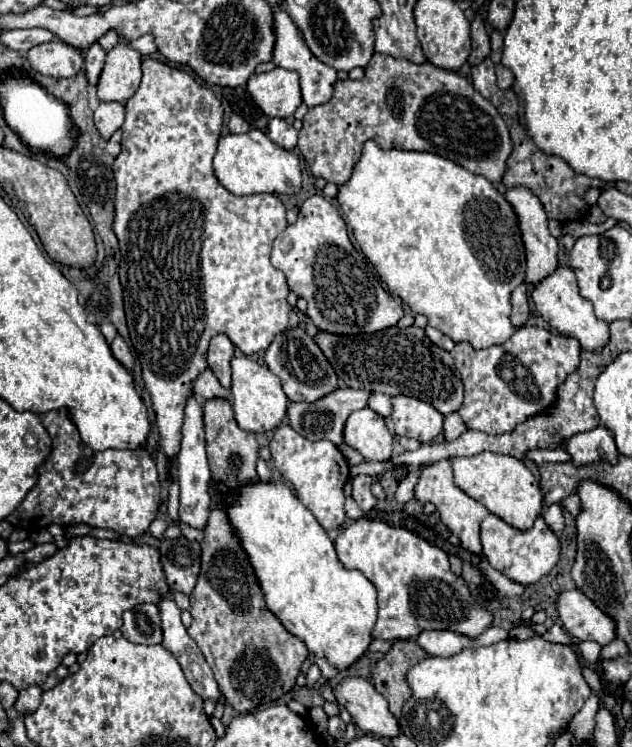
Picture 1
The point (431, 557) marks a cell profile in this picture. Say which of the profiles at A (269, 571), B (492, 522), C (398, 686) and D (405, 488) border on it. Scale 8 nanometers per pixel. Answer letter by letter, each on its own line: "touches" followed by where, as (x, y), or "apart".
A: touches (366, 578)
B: apart
C: touches (407, 639)
D: apart

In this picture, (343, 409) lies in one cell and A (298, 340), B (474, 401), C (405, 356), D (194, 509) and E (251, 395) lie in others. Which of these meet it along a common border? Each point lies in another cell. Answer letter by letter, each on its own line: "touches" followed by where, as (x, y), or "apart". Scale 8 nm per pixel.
A: touches (315, 400)
B: apart
C: touches (356, 388)
D: apart
E: touches (286, 411)

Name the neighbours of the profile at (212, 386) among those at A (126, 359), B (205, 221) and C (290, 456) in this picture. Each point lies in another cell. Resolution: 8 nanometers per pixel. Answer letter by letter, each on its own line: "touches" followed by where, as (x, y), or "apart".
A: apart
B: touches (195, 380)
C: apart

